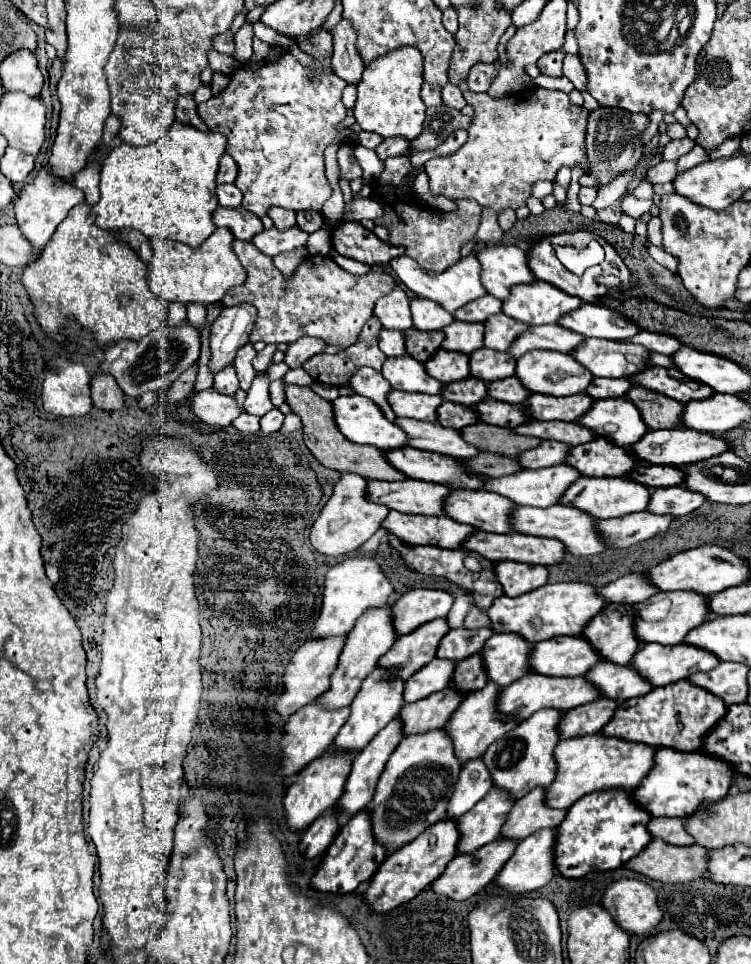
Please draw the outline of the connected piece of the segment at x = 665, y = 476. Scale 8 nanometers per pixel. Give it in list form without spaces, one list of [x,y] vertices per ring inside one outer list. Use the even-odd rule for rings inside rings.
[[[638,466],[638,470],[634,470],[634,474],[628,474],[628,478],[634,478],[634,482],[638,480],[640,484],[648,486],[648,488],[662,488],[662,486],[678,486],[684,482],[684,474],[674,468],[674,466]]]

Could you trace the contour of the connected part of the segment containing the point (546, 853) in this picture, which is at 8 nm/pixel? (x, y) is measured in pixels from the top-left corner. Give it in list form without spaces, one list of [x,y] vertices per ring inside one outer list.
[[[538,830],[530,838],[524,838],[518,846],[512,858],[502,866],[498,876],[494,878],[494,884],[504,888],[510,894],[526,894],[542,888],[550,882],[554,876],[554,830]]]

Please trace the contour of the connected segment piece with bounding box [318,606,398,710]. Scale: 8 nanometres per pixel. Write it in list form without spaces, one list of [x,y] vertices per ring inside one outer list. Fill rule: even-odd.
[[[390,606],[372,608],[366,614],[362,614],[362,618],[356,622],[354,630],[344,640],[344,648],[340,652],[338,666],[336,666],[334,674],[330,676],[330,688],[318,698],[318,704],[328,710],[338,710],[338,708],[348,706],[352,702],[352,698],[356,696],[356,692],[360,690],[362,678],[366,678],[366,674],[370,674],[370,670],[376,668],[376,662],[380,660],[380,656],[384,656],[392,648],[396,638],[398,636],[394,632],[394,626],[390,620]]]

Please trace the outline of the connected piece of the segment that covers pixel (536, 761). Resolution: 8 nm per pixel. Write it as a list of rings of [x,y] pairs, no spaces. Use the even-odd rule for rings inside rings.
[[[538,710],[538,714],[532,714],[528,720],[520,722],[510,734],[504,734],[500,740],[496,740],[482,760],[486,762],[492,782],[496,788],[506,790],[514,800],[520,800],[524,794],[528,794],[532,788],[546,788],[552,784],[556,776],[556,762],[552,758],[552,752],[558,738],[558,722],[562,718],[562,712],[558,710]]]

